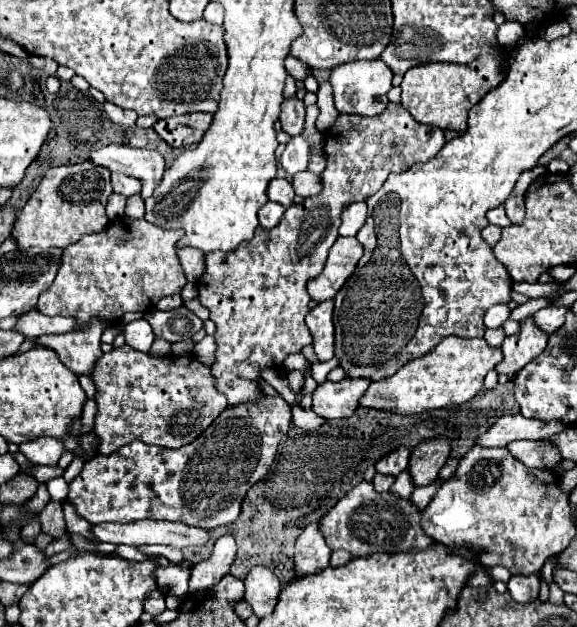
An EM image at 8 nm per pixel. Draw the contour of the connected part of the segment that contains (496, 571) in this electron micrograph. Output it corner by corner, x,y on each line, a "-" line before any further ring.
502,565
488,567
488,569
484,569
484,571
490,575
492,583
496,583
496,581
504,581
504,583
508,583
508,579
510,579
510,571
508,571
506,567
502,567

